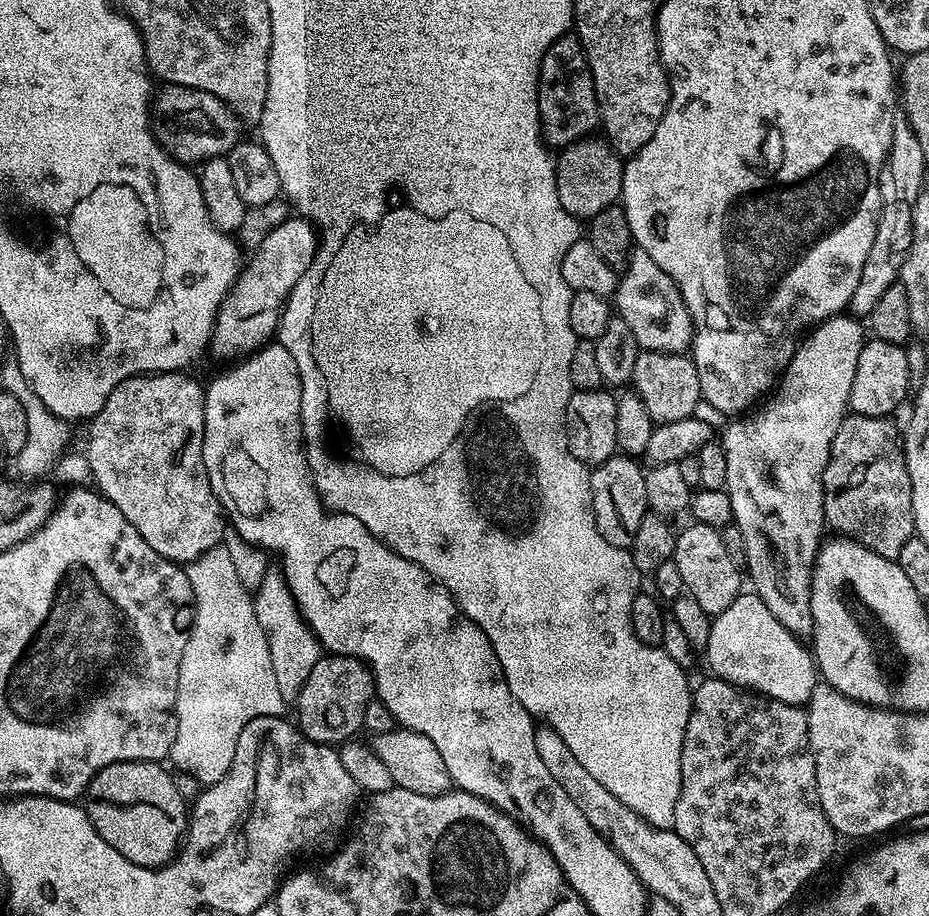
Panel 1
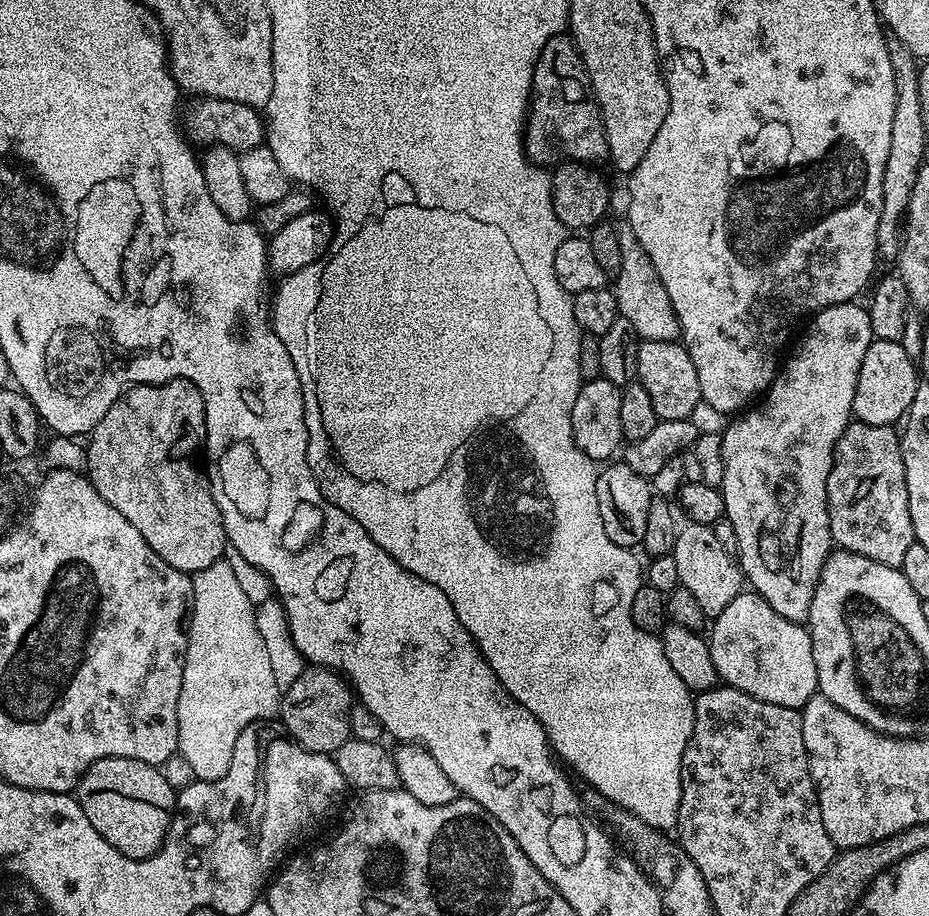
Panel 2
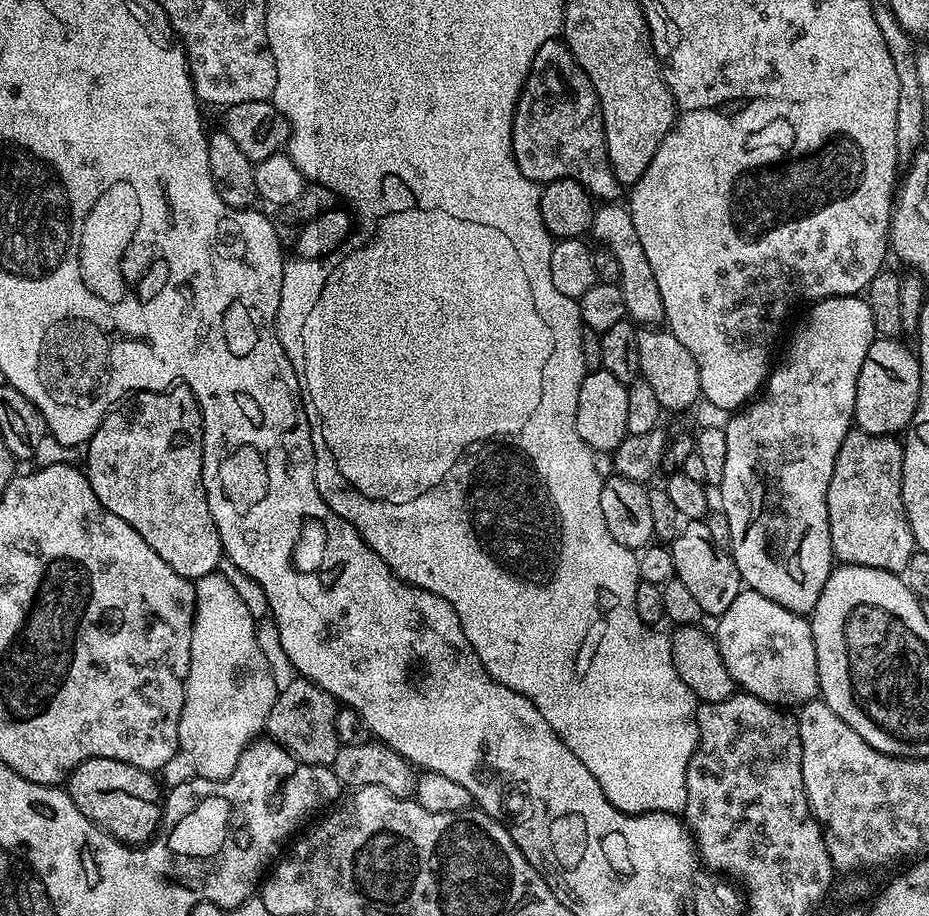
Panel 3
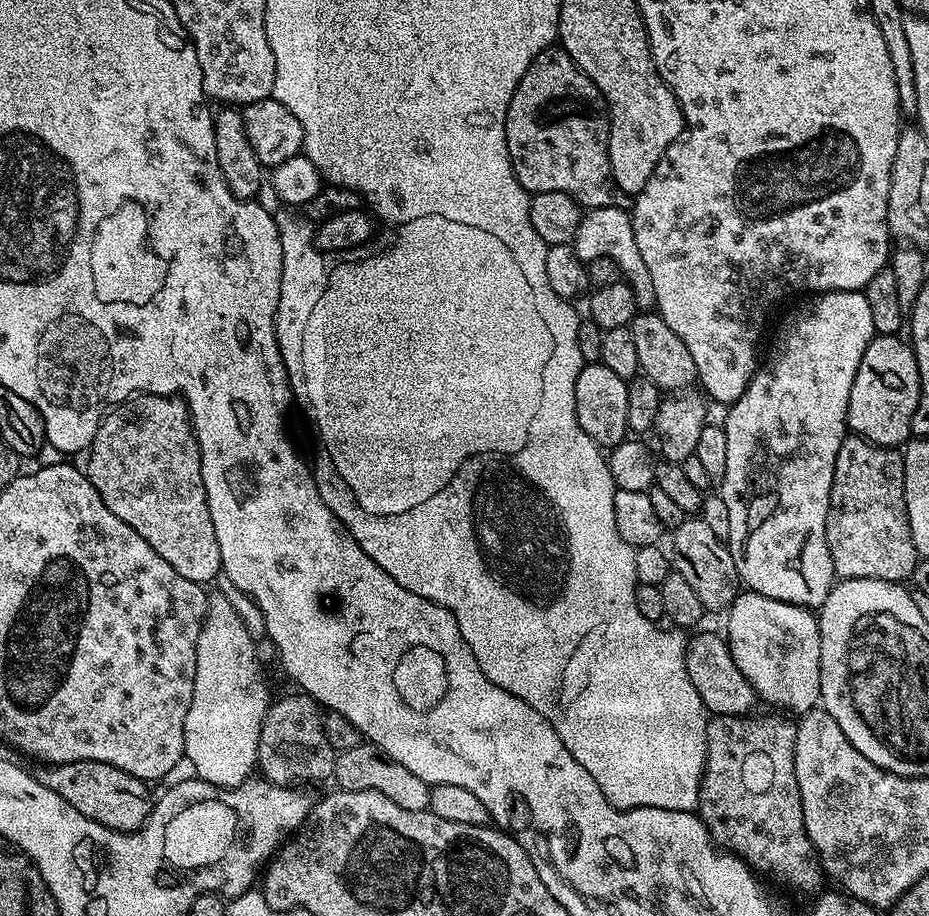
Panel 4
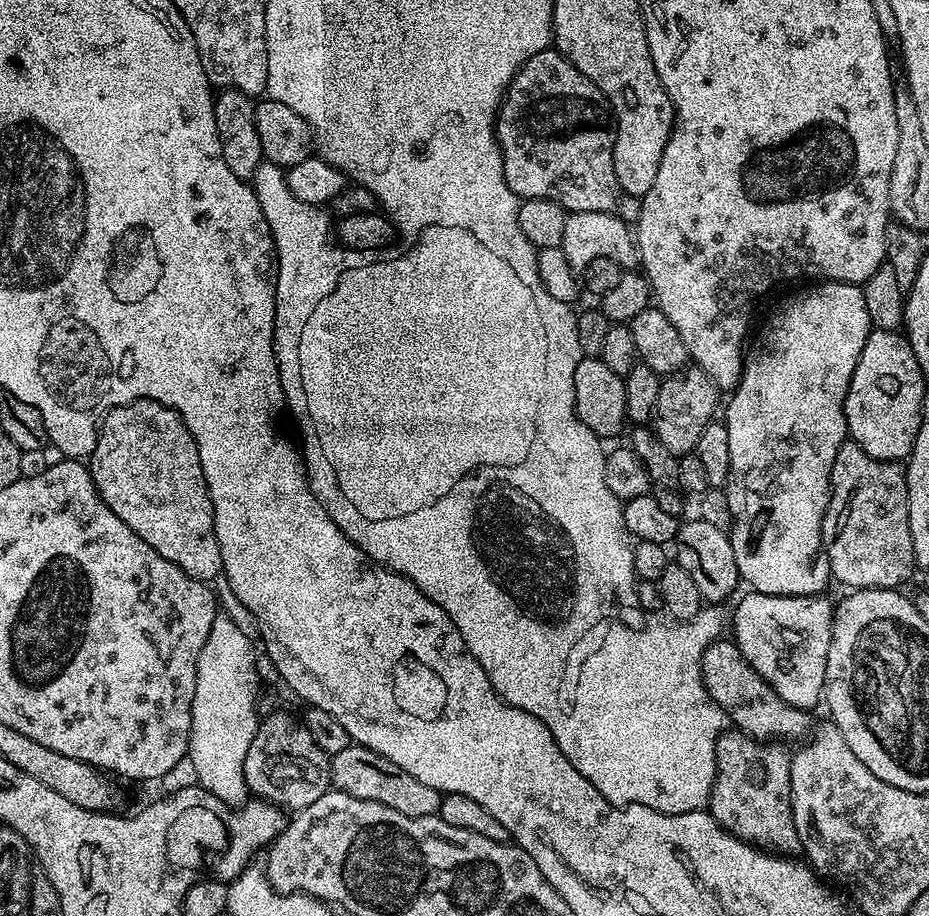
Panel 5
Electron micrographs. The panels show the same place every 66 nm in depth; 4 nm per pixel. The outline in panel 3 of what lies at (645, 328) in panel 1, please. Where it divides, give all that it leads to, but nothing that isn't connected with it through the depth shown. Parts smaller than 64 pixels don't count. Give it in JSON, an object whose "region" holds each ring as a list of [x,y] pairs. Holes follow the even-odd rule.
{"region":[[[608,202],[603,206],[595,209],[592,217],[592,227],[590,236],[599,242],[608,251],[614,254],[614,258],[620,267],[620,279],[618,284],[624,291],[624,298],[634,309],[640,308],[643,304],[648,304],[648,320],[647,323],[652,326],[659,325],[664,320],[664,307],[662,306],[662,294],[658,294],[658,281],[654,279],[654,270],[650,270],[650,262],[646,259],[646,250],[642,250],[642,241],[638,239],[638,230],[634,230],[634,222],[632,221],[632,213],[627,207],[620,202]]]}

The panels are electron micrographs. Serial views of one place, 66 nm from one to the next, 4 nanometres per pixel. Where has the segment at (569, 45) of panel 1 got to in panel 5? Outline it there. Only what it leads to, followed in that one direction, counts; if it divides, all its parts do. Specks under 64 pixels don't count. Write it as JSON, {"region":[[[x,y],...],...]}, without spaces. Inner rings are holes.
{"region":[[[555,50],[534,54],[514,74],[514,78],[504,94],[504,102],[500,106],[500,112],[496,115],[496,140],[500,144],[506,186],[510,186],[510,190],[514,190],[514,194],[524,200],[549,200],[554,202],[558,206],[562,206],[565,213],[611,212],[619,220],[635,221],[640,214],[640,200],[635,196],[627,196],[618,186],[618,178],[614,174],[614,142],[618,135],[618,129],[616,129],[616,124],[612,119],[614,119],[612,107],[609,106],[602,90],[598,90],[598,86],[594,82],[590,82],[590,78],[586,78],[586,74],[577,70],[566,56]]]}

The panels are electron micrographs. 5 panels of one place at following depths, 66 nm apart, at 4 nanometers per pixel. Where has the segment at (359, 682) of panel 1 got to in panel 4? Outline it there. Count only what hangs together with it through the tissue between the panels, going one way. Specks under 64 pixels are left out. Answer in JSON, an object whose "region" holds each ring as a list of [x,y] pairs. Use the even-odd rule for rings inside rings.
{"region":[[[295,694],[273,699],[261,726],[257,744],[258,768],[264,772],[263,779],[272,784],[292,786],[300,780],[324,780],[336,770],[338,753],[326,742],[324,717],[319,704],[310,696]]]}

